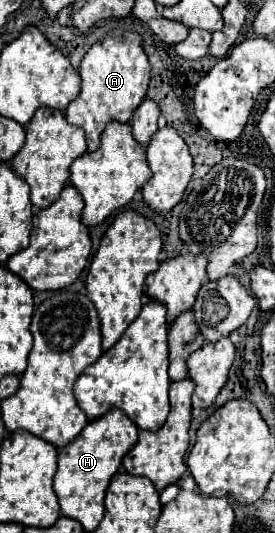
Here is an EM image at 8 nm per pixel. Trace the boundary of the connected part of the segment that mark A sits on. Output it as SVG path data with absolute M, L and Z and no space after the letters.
M131 35L125 37L123 41L115 41L113 37L107 37L85 53L81 67L81 93L79 97L67 107L65 119L71 125L77 125L85 131L87 137L87 153L93 153L99 149L99 137L107 123L117 121L117 123L129 123L133 111L141 105L147 93L147 85L151 79L151 67L149 59L143 53L141 47L141 37Z

